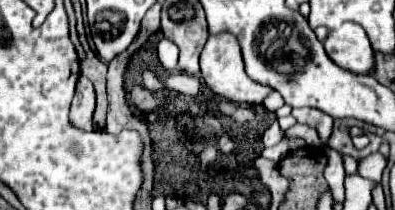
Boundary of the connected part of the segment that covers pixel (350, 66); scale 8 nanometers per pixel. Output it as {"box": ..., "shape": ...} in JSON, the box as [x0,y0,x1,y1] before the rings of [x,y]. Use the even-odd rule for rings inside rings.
{"box":[325,23,375,75],"shape":[[[343,23],[337,31],[331,31],[325,39],[325,51],[333,63],[351,73],[367,75],[375,67],[375,49],[357,23]]]}

